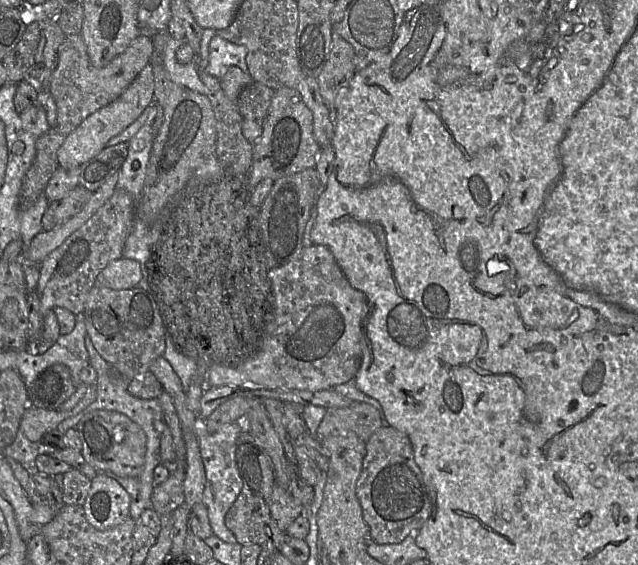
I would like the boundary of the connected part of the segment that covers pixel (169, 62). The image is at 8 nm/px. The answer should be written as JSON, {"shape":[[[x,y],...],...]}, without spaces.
{"shape":[[[170,37],[169,41],[167,42],[167,44],[165,46],[164,53],[163,53],[163,65],[164,65],[165,71],[168,75],[168,78],[173,83],[175,83],[179,86],[189,88],[194,92],[207,96],[208,89],[206,88],[206,86],[203,84],[203,82],[199,78],[197,65],[196,65],[196,62],[194,59],[194,53],[193,53],[193,59],[189,63],[182,64],[182,63],[178,62],[176,59],[177,49],[185,43],[187,43],[186,38],[180,39],[180,40],[175,40],[172,37]]]}

